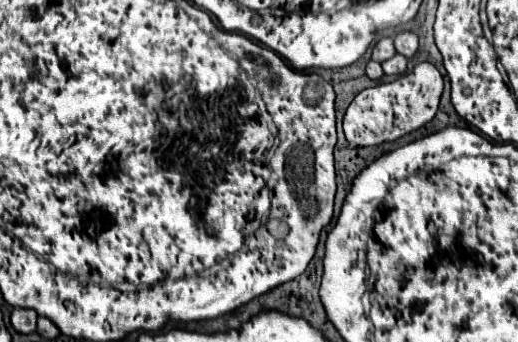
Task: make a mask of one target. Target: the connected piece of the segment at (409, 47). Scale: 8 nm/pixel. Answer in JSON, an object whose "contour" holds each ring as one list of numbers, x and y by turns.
{"contour":[[401,31,401,33,397,33,397,37,395,37,395,49,397,49,397,53,401,53,405,57,413,57,417,47,419,47,417,33,413,33,413,31]]}

